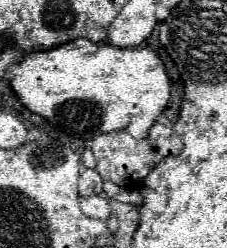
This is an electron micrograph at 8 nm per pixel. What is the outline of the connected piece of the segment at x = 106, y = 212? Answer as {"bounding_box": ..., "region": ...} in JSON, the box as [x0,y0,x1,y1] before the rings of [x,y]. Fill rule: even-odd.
{"bounding_box":[80,195,112,221],"region":[[[94,195],[94,197],[80,199],[80,205],[82,205],[82,211],[92,219],[108,221],[112,217],[112,209],[108,205],[108,199],[104,199],[104,195]]]}

